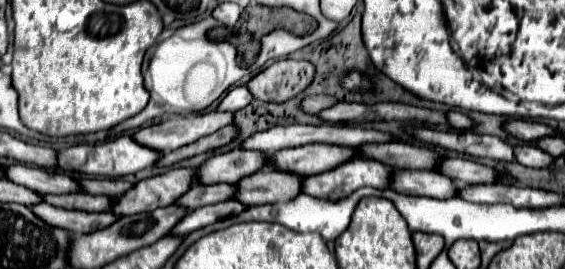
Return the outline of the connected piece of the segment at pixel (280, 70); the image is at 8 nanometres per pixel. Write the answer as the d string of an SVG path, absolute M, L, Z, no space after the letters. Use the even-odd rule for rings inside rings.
M278 60L260 74L256 74L246 86L250 94L262 102L284 102L300 94L314 78L314 66L298 60Z

